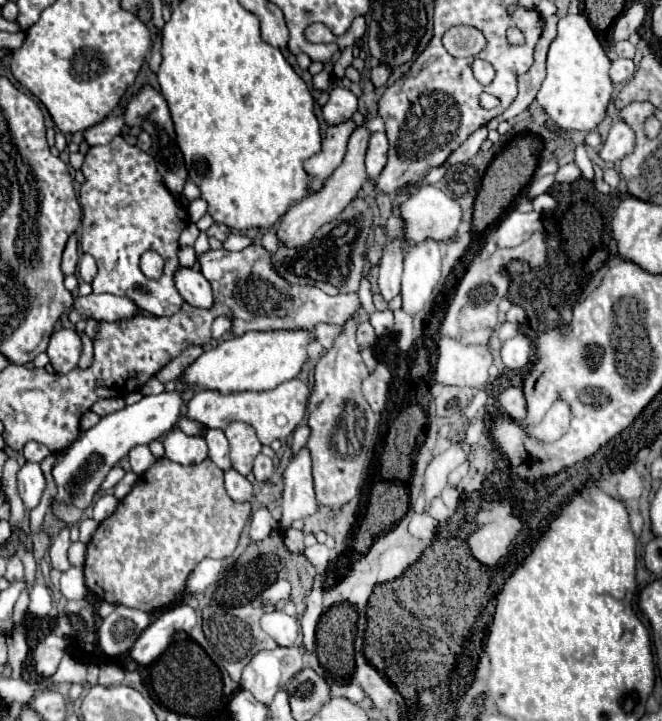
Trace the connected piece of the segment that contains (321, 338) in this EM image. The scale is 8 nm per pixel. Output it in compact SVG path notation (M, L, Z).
M317 324L313 332L315 332L317 342L321 342L321 344L323 344L323 348L331 348L331 346L333 346L333 342L335 342L335 338L337 338L337 334L341 334L341 330L343 330L343 326Z

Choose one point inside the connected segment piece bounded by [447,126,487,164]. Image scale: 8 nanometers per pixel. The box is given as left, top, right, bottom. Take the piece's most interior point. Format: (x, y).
(470, 147)

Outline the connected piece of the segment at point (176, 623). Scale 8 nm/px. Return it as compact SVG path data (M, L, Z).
M179 604L171 610L165 610L133 644L133 650L129 656L141 664L147 666L155 662L171 644L175 632L189 632L197 624L197 614L193 608Z

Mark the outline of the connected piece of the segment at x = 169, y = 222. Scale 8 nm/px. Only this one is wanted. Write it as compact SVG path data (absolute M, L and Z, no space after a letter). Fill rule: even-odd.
M123 136L113 138L107 146L93 146L85 154L83 162L83 174L87 182L79 190L79 202L83 208L83 222L81 222L81 250L85 254L91 254L97 262L97 276L91 282L93 292L109 292L115 296L127 296L131 300L141 300L141 306L149 306L149 314L153 316L173 316L179 312L181 304L185 302L181 294L175 288L173 274L179 266L179 234L187 226L189 214L183 206L177 204L177 200L169 194L169 190L163 186L161 176L155 168L153 156L143 152L137 146L129 146ZM155 250L165 260L165 274L159 280L149 280L143 276L139 268L139 258L143 252Z

